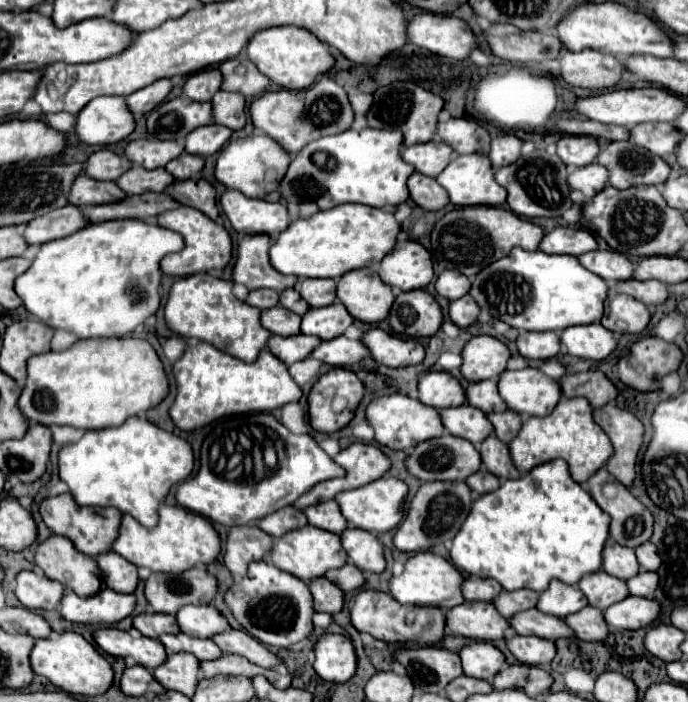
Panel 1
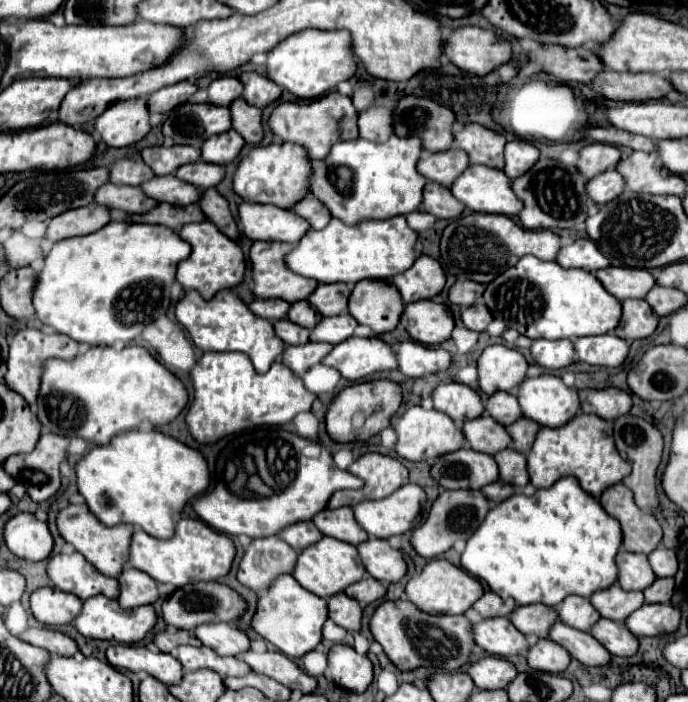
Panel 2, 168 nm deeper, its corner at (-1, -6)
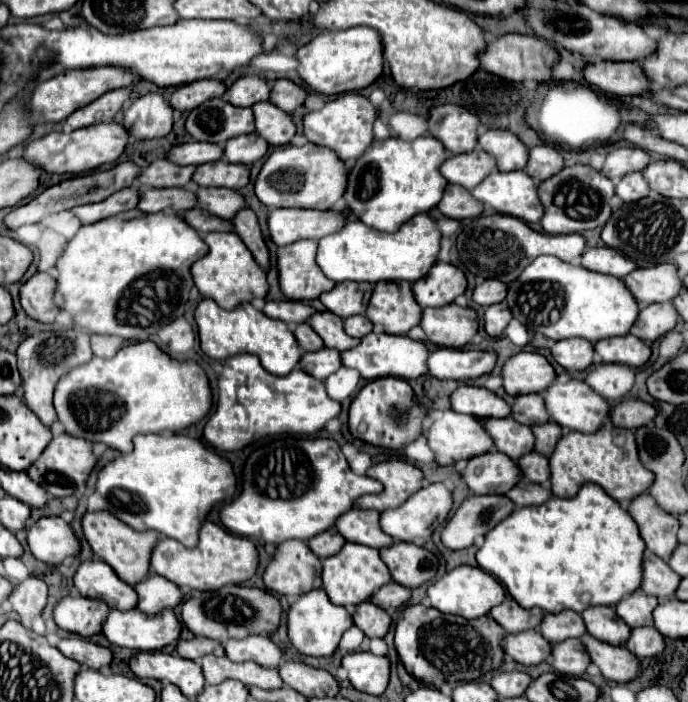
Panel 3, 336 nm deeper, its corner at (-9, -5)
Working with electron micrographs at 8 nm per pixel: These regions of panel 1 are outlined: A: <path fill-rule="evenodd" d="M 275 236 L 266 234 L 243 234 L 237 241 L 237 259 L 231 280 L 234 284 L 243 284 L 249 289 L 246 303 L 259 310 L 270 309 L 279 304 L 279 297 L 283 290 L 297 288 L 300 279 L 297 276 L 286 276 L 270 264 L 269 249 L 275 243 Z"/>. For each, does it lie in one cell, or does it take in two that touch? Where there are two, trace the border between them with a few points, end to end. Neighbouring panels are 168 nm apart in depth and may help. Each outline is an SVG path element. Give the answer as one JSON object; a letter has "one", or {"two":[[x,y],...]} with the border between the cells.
{"A":{"two":[[249,291],[265,287],[273,288],[280,292]]}}

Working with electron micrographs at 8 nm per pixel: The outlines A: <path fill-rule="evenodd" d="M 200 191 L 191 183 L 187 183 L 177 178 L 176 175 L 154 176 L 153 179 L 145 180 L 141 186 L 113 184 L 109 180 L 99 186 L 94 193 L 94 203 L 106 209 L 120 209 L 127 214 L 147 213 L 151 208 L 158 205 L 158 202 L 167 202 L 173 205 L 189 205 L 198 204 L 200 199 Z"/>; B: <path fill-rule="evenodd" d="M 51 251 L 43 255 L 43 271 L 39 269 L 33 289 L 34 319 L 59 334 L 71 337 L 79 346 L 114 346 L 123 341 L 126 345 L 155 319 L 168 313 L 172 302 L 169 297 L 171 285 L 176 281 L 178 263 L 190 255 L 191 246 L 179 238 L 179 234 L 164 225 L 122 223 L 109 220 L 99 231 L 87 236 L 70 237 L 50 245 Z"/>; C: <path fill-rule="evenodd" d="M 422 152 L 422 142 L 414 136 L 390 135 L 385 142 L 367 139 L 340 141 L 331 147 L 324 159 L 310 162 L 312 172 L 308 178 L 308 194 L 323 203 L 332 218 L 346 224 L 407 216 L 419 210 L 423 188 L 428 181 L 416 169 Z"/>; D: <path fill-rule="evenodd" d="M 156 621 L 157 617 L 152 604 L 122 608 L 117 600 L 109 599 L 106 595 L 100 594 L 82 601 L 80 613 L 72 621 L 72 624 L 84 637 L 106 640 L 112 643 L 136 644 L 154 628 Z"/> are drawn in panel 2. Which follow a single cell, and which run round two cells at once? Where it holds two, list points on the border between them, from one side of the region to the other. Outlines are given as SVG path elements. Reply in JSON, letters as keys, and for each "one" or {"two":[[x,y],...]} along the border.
{"A":{"two":[[140,186],[140,189],[145,194],[158,201]]},"B":"one","C":"one","D":"one"}

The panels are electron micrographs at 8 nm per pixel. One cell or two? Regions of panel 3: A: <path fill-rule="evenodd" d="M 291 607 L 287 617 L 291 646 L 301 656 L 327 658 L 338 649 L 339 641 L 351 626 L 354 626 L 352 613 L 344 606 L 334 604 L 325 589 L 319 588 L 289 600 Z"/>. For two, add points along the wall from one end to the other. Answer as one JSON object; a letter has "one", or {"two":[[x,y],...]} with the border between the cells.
{"A":"one"}

